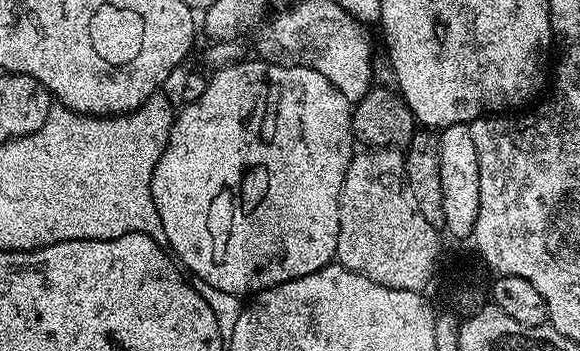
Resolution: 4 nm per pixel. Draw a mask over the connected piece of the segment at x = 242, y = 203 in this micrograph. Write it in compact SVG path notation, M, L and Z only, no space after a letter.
M243 60L222 69L215 69L209 75L204 96L192 100L192 104L181 107L175 113L174 123L168 136L168 145L156 164L150 185L156 212L160 212L160 224L164 228L166 237L165 245L172 251L173 257L191 275L194 273L195 279L207 282L223 292L239 296L253 296L258 291L267 290L276 284L284 284L288 280L308 276L335 261L338 253L340 188L344 184L344 172L348 172L348 164L354 159L356 153L350 119L352 103L346 99L344 92L340 92L340 88L332 84L332 80L320 76L320 72L312 68L277 66L261 60L250 61Z

